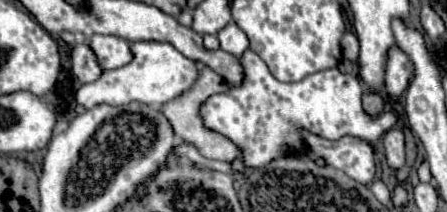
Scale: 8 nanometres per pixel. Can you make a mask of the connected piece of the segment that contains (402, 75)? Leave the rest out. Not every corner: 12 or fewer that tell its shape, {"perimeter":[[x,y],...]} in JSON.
{"perimeter":[[393,45],[385,63],[385,89],[399,99],[411,79],[407,55]]}

